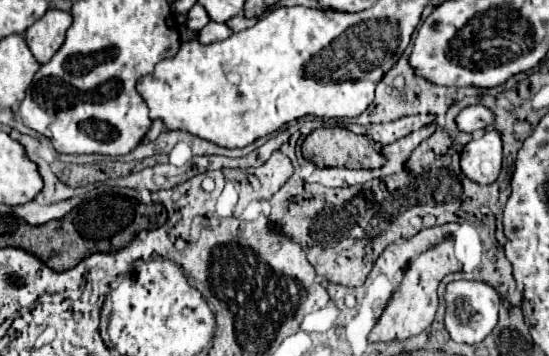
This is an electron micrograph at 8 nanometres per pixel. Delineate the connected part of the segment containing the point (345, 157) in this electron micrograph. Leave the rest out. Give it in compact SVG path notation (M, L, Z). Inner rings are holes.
M322 127L314 129L302 143L304 159L312 161L318 167L348 167L348 169L378 169L384 165L384 155L380 147L366 135L356 135L342 127Z

